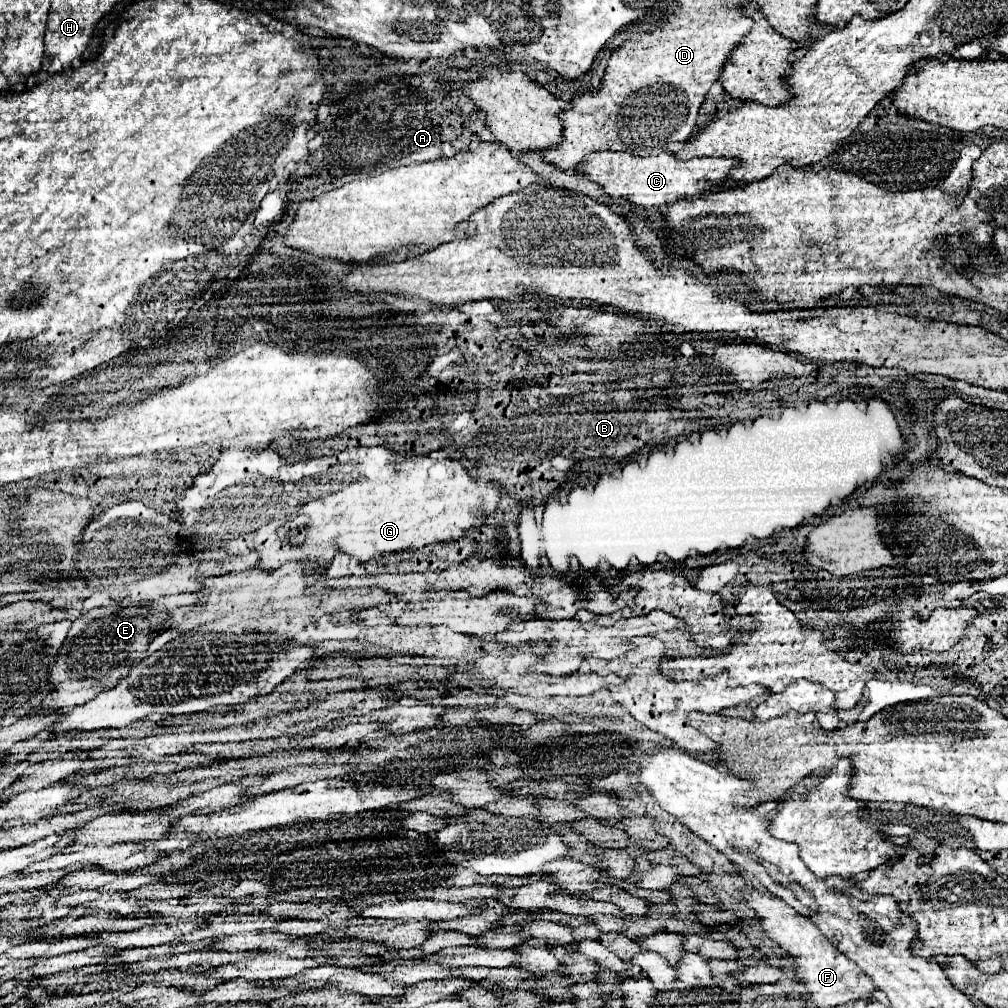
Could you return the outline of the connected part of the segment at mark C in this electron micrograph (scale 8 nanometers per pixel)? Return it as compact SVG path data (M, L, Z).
M599 152L585 158L579 170L593 182L601 184L609 196L625 196L641 208L667 206L675 200L703 196L709 190L719 190L725 184L729 172L739 166L737 158L691 158L679 160L673 152L661 152L659 156L641 158L625 152Z

